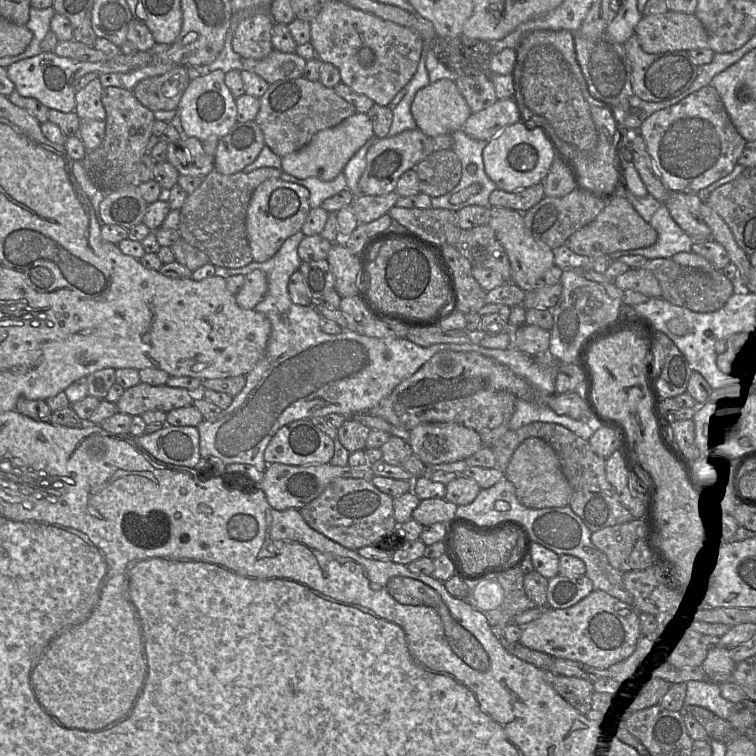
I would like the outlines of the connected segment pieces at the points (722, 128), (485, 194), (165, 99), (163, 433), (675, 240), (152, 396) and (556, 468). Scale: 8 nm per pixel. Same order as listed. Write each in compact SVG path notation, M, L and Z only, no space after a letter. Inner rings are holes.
M705 86L679 103L648 116L639 133L670 191L697 193L732 172L746 140L731 121L718 91Z
M462 129L452 133L453 145L451 150L459 157L462 166L462 175L457 186L450 192L439 197L431 197L431 208L449 209L454 212L467 206L484 206L489 208L489 196L497 189L495 183L485 173L483 150L487 141L471 138ZM478 183L481 189L478 193L464 202L452 204L451 193L460 193L470 185Z
M175 65L162 75L141 80L132 92L152 112L176 110L189 82L185 66Z
M166 425L135 439L151 456L160 461L188 468L196 468L202 462L199 432L195 426Z
M664 204L654 213L649 224L658 234L654 245L645 248L616 251L606 255L612 260L617 260L621 256L635 255L652 260L656 258L671 258L680 252L691 252L693 240L678 226Z
M140 382L139 384L126 389L115 404L117 405L118 412L129 414L130 416L141 416L143 413L150 410L167 413L176 408L193 405L195 395L200 394L190 393L185 388L169 387L167 385L152 386Z
M527 438L514 451L504 477L515 488L518 501L531 509L569 506L571 487L565 478L553 448L540 438Z

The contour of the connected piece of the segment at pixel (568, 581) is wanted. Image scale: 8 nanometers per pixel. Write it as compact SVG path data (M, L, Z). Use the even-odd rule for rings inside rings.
M586 575L562 576L548 580L548 607L564 609L571 607L594 590L592 581Z

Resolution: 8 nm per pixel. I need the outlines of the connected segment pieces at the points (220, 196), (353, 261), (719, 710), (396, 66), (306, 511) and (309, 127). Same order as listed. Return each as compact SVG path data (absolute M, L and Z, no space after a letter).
M261 167L251 172L243 171L224 175L215 170L208 173L199 187L189 194L180 208L177 228L180 237L203 252L209 263L224 268L240 268L252 261L246 234L248 206L255 189L268 179L281 177L282 169Z
M336 242L331 243L326 260L335 277L334 289L341 298L356 296L359 299L357 282L360 266L358 259L345 246Z
M689 681L686 683L685 707L700 706L719 718L728 720L735 703L721 696L720 683L711 681Z
M343 1L322 4L319 14L310 22L310 33L311 42L320 60L323 63L331 63L339 69L341 82L381 106L388 106L395 95L412 79L424 44L416 31L353 8Z
M336 478L317 498L299 511L312 529L355 551L380 544L399 526L393 514L393 498L365 479Z
M303 77L270 84L259 101L260 109L254 121L263 132L266 146L281 158L302 149L319 131L332 128L356 113L354 106L340 97L333 88L324 86L320 81L309 81Z

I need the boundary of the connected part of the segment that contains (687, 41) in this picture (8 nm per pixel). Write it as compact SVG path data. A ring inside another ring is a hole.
M669 10L664 14L643 15L635 35L649 54L709 47L707 32L695 14Z

